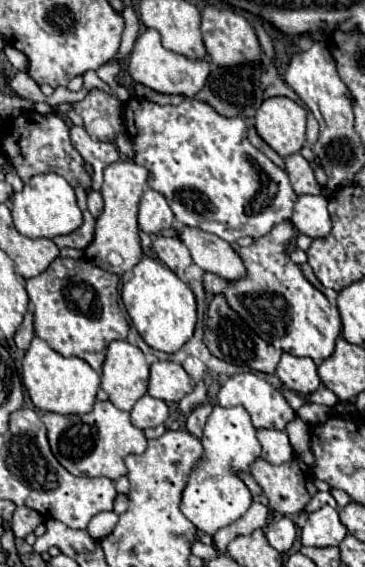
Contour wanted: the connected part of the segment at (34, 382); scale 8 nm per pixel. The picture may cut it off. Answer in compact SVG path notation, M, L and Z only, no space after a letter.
M33 337L23 359L23 385L37 409L61 415L89 413L93 409L99 383L101 381L97 371L87 361L79 357L63 357L57 351L53 351L43 339Z

